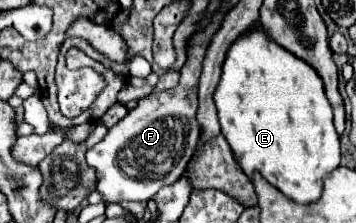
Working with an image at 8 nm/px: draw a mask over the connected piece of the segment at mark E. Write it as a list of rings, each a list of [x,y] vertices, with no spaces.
[[[254,24],[228,48],[214,102],[222,134],[248,176],[258,170],[300,204],[320,198],[322,180],[340,164],[340,140],[324,84],[312,66],[276,46],[264,28]]]

